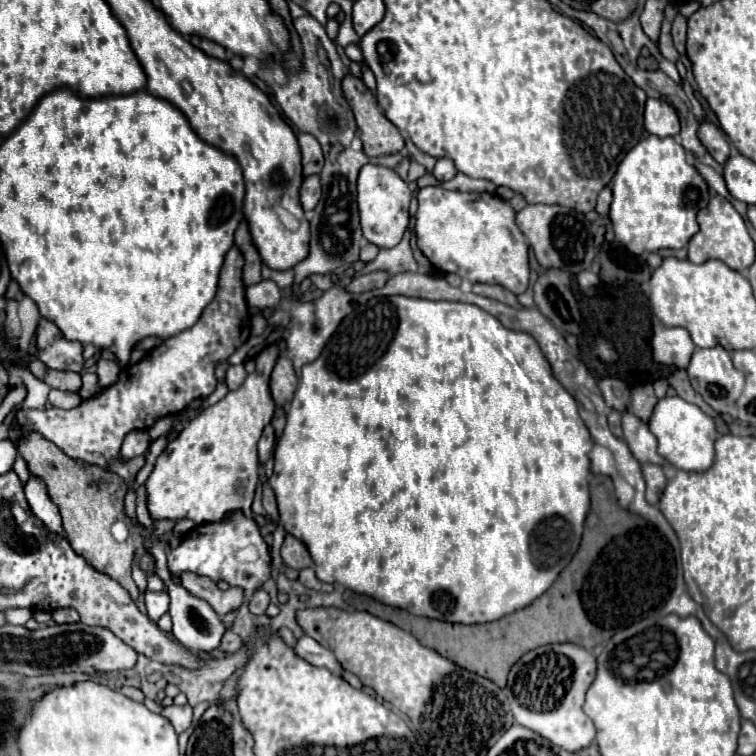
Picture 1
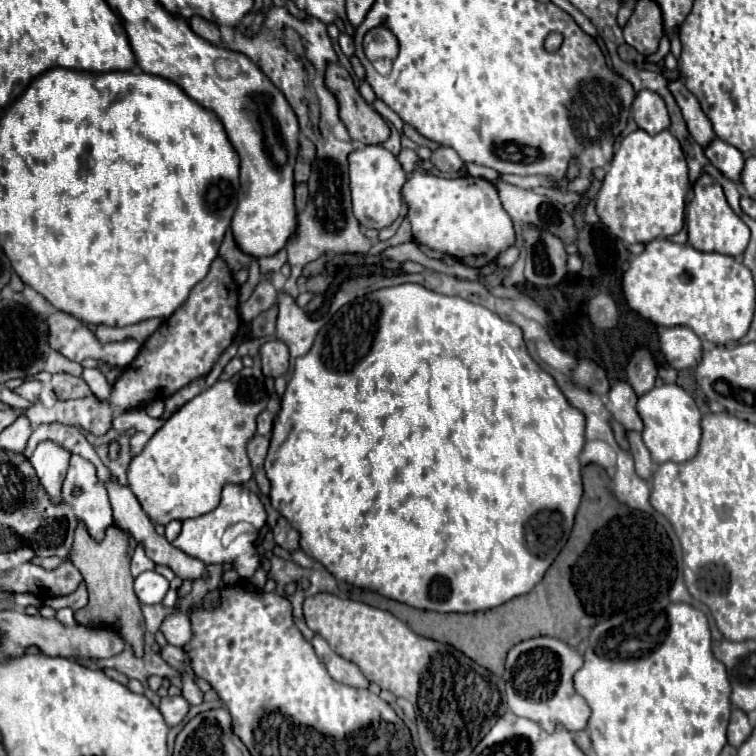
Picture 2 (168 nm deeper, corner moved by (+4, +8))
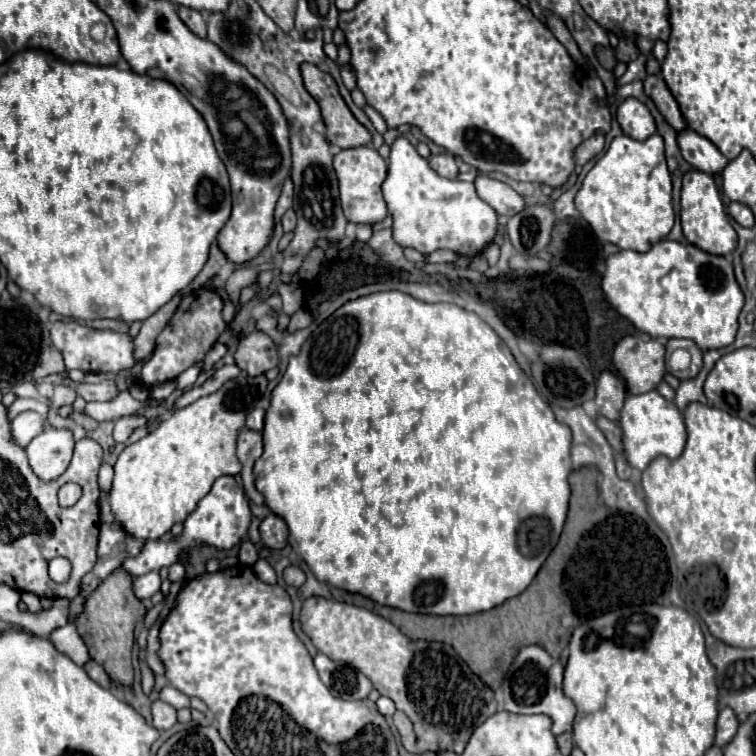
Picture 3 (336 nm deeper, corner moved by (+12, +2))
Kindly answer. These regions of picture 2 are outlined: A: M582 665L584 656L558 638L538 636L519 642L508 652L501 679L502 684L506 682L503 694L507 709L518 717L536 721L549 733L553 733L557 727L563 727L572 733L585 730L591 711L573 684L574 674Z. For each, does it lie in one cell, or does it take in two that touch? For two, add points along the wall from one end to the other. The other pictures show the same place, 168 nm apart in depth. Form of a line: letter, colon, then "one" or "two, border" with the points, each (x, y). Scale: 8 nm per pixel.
A: one

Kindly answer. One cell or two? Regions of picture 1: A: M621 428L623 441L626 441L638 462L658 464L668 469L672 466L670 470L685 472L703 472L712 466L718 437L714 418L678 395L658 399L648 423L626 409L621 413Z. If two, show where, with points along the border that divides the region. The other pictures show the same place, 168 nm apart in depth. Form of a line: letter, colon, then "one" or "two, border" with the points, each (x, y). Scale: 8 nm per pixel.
A: two, border (648, 423), (647, 426), (656, 439), (656, 451), (664, 460), (666, 467)

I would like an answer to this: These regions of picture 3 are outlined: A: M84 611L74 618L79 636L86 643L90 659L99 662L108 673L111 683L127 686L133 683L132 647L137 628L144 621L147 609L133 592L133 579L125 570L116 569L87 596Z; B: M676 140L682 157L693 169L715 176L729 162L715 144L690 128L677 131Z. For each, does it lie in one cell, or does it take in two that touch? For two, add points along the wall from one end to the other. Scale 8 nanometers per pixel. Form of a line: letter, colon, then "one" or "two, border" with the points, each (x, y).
A: one
B: one

